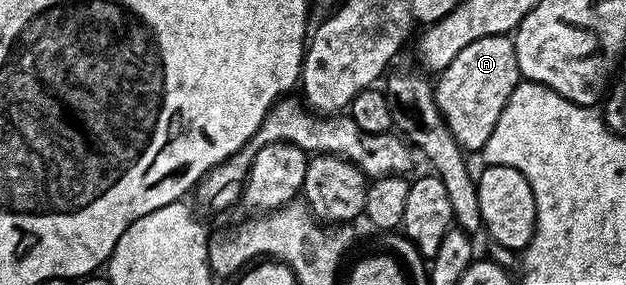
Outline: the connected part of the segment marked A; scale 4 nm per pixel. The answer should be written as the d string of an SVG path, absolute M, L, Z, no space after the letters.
M508 35L482 37L471 45L466 45L444 71L439 72L435 80L436 104L450 129L454 133L454 141L468 153L479 153L486 141L490 141L490 133L494 133L494 125L498 125L498 117L502 117L502 109L506 109L506 101L510 101L510 93L522 81L518 69L516 44Z

